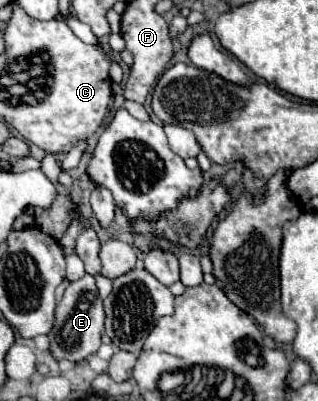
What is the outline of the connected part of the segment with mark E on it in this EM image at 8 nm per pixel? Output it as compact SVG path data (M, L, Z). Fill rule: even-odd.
M85 275L79 281L73 281L67 289L63 299L57 303L55 309L55 323L53 329L49 331L49 351L51 355L61 361L73 361L73 363L83 363L89 355L97 353L101 347L101 337L103 337L103 323L105 323L105 311L103 311L103 299L97 291L95 279L91 275Z

